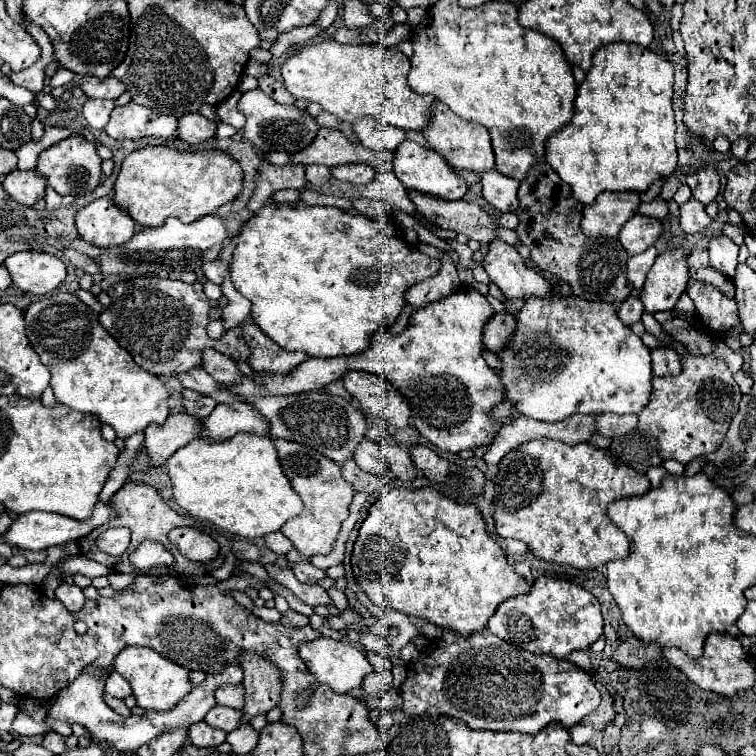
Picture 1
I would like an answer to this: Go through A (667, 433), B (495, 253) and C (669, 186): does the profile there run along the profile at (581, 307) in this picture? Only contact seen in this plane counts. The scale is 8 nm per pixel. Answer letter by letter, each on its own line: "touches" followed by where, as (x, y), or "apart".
A: touches (649, 396)
B: touches (537, 296)
C: apart

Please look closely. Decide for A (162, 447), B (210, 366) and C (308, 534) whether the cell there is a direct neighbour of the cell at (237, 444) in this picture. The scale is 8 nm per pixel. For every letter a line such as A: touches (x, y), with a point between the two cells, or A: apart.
A: touches (180, 447)
B: apart
C: touches (289, 483)

